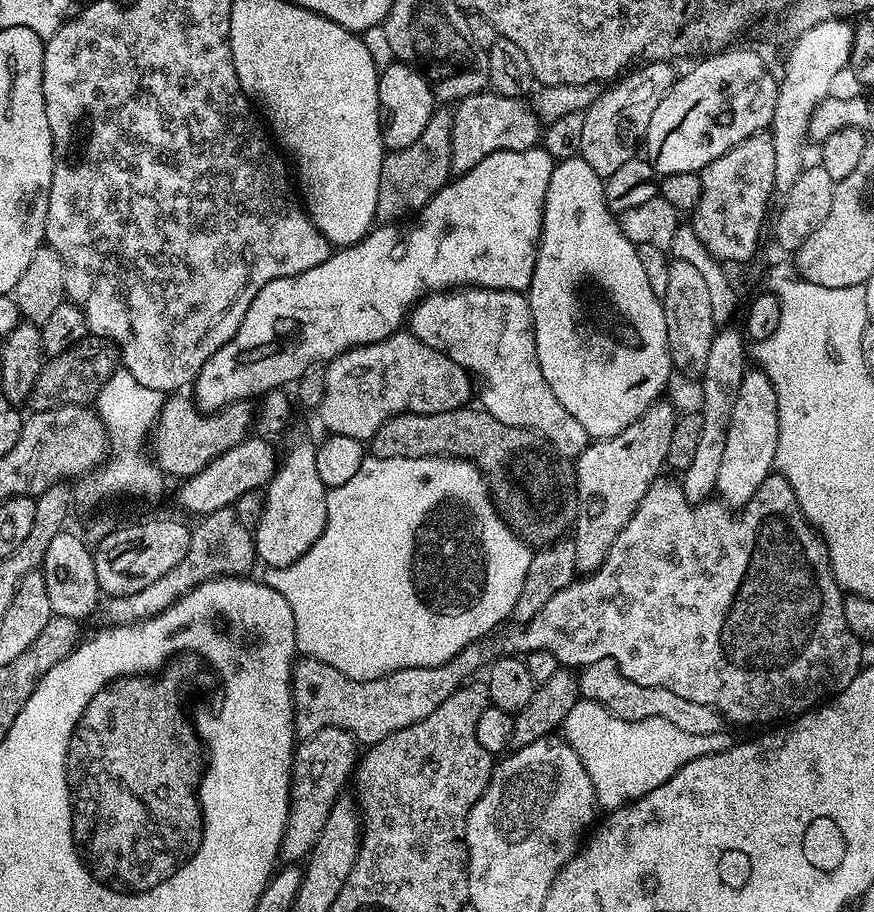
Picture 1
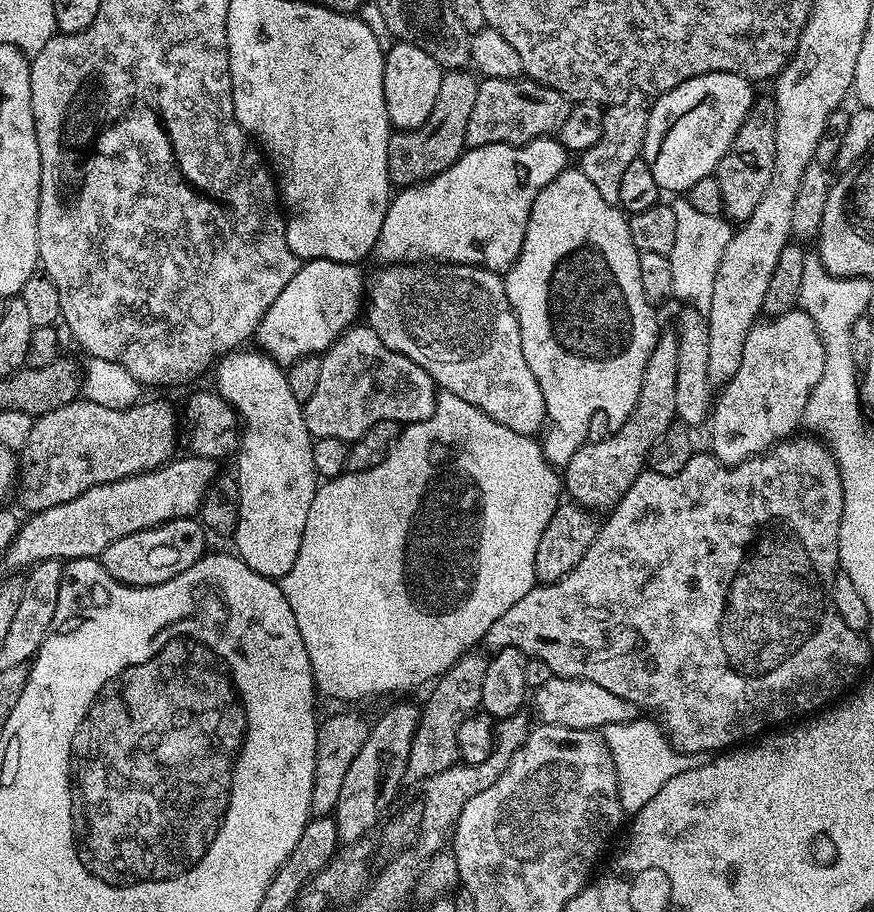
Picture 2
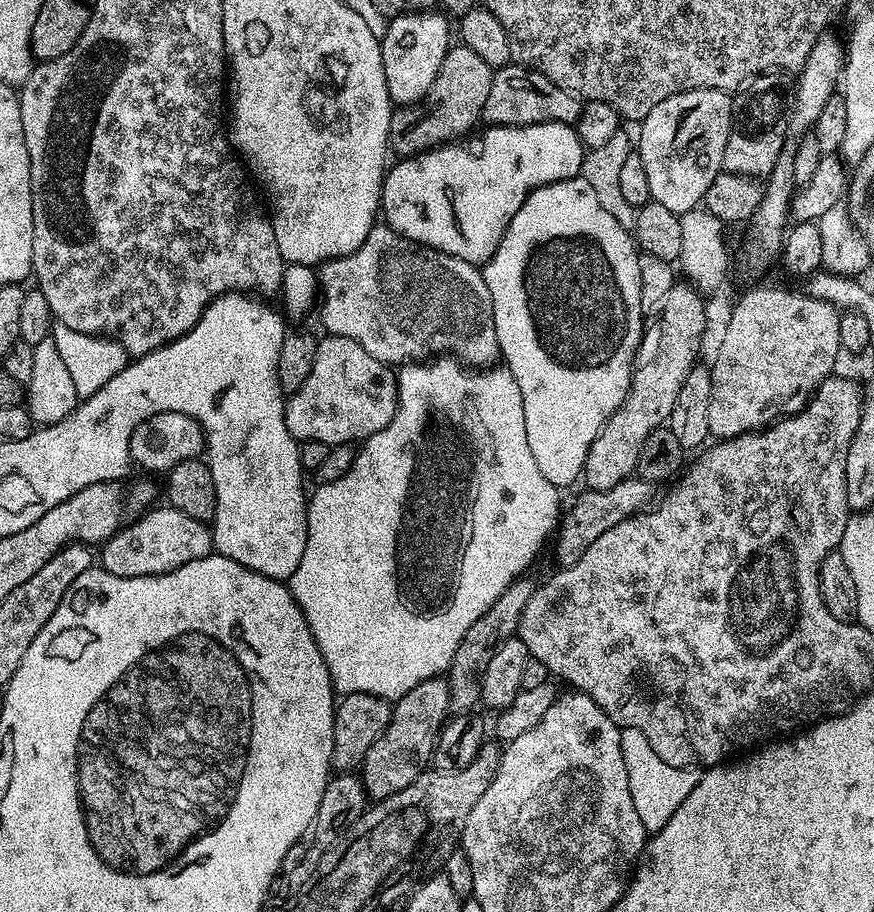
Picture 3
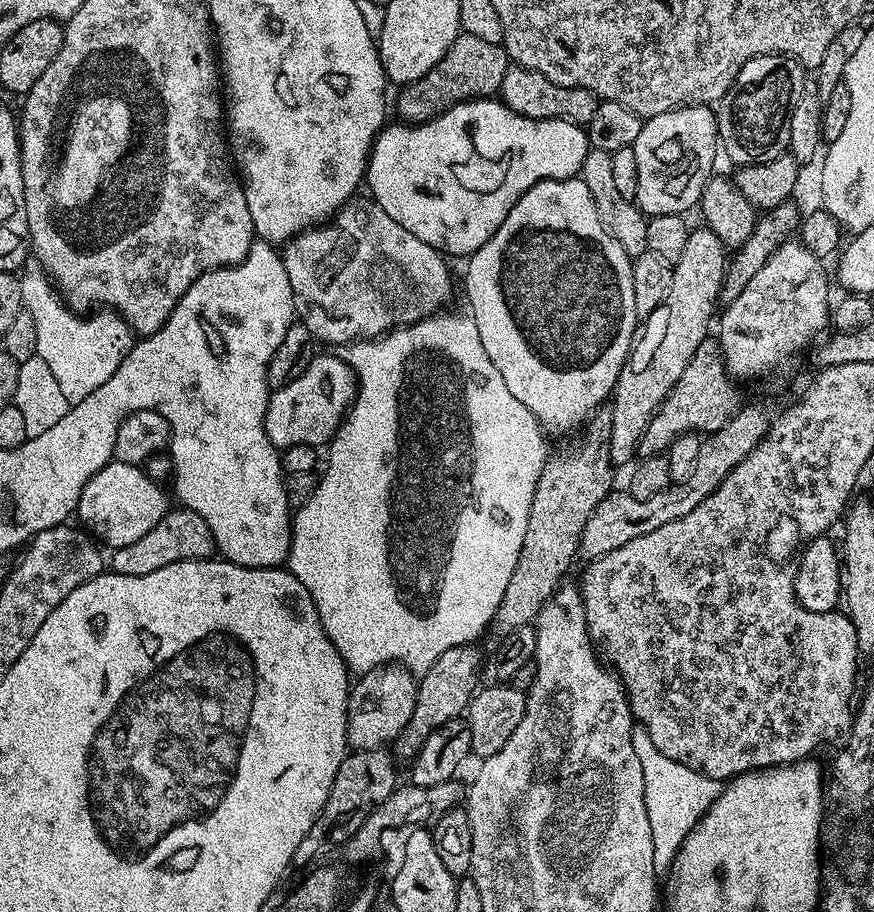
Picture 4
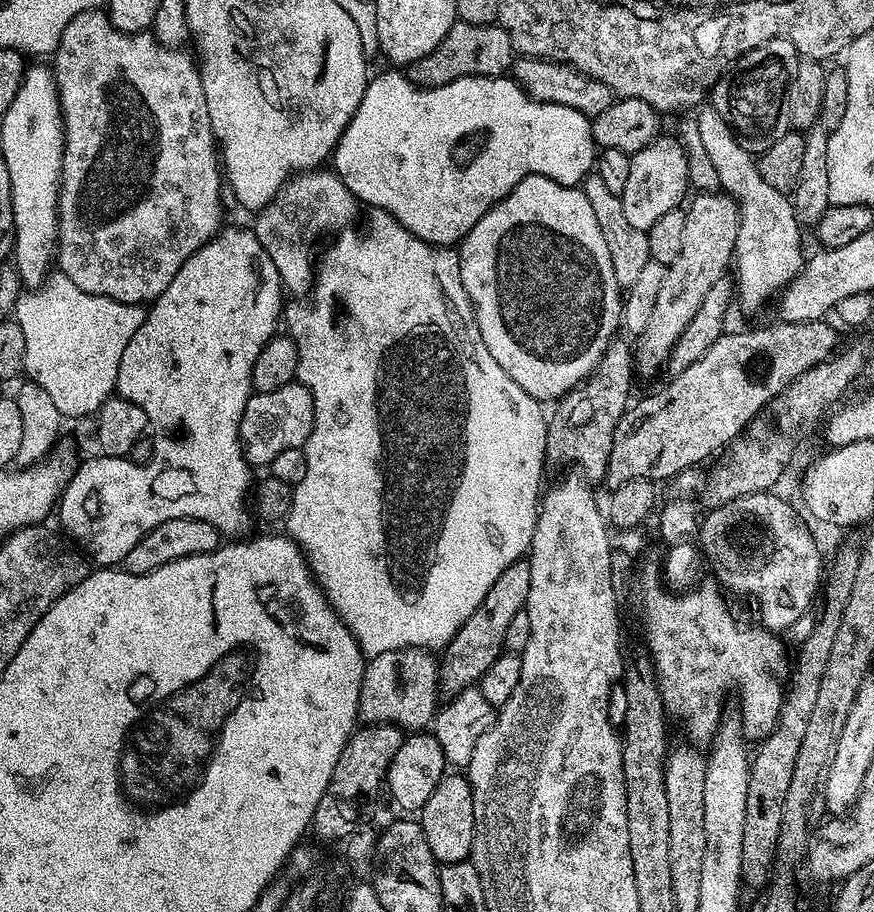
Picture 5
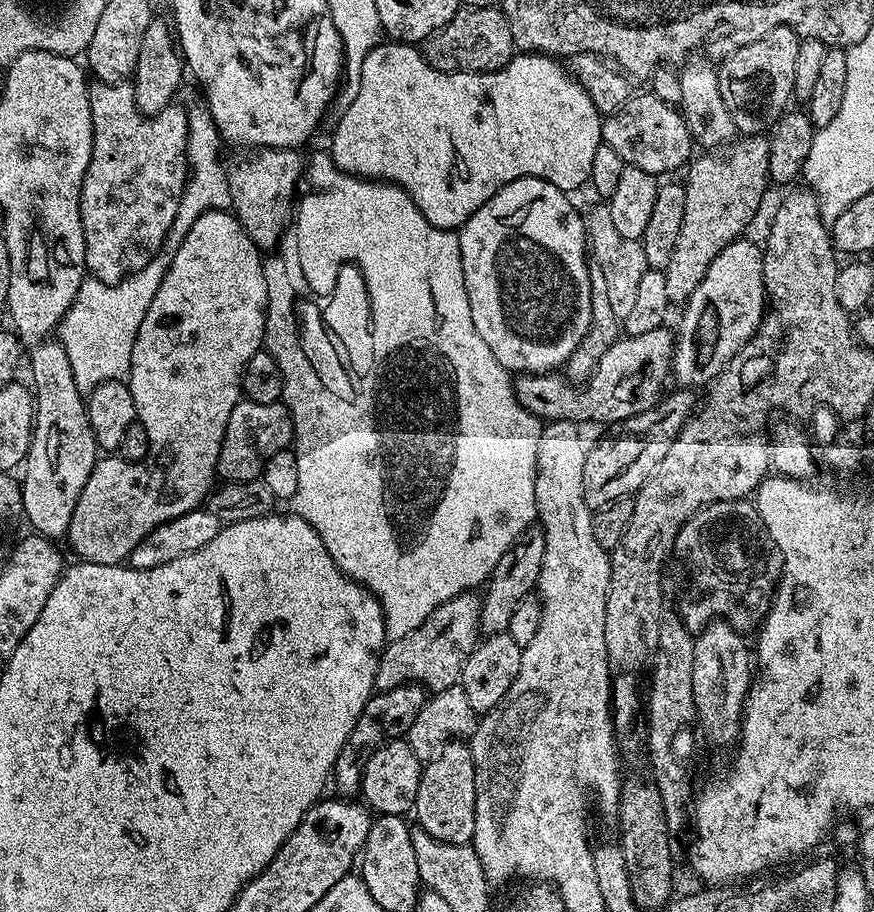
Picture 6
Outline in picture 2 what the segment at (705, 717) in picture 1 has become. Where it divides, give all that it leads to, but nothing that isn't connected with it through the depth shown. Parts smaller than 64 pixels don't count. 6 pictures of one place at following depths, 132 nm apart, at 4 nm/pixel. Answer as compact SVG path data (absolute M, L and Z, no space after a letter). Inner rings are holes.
M553 676L546 686L538 686L530 696L530 708L536 711L537 721L540 724L557 724L567 728L590 728L603 730L608 724L629 724L637 719L638 709L635 704L610 694L598 682Z

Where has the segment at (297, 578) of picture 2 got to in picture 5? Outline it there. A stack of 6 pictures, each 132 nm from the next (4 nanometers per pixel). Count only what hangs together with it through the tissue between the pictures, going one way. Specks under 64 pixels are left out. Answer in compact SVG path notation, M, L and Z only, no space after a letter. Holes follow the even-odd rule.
M372 208L369 213L368 228L362 229L361 232L355 232L355 227L352 226L343 229L333 239L337 240L325 250L324 257L321 260L319 257L318 267L314 272L314 283L310 289L310 296L311 303L316 308L316 324L312 324L312 328L316 328L316 332L312 332L312 344L316 344L316 340L320 340L320 352L324 352L324 356L316 356L316 352L304 352L304 356L298 356L295 379L297 381L308 380L308 384L312 384L310 394L314 402L314 426L310 430L310 438L304 443L306 475L302 477L302 482L295 484L292 489L292 509L286 521L286 527L288 527L286 532L295 540L301 552L304 553L304 557L307 558L308 567L312 569L312 575L316 577L316 582L323 590L324 597L332 603L333 610L342 618L342 622L347 628L352 631L354 638L360 643L360 648L365 657L371 658L399 648L443 649L448 641L454 638L454 634L458 634L462 622L466 622L466 618L470 618L470 614L474 614L474 610L478 610L478 606L482 606L482 598L486 598L486 593L490 591L490 586L494 586L498 574L502 574L502 570L506 570L506 566L510 566L515 560L521 559L531 549L536 513L542 499L540 479L544 476L544 464L546 465L548 455L546 442L548 441L549 417L546 412L544 416L543 410L540 409L543 408L541 401L535 400L530 394L526 394L526 390L522 390L522 386L518 386L518 382L514 382L514 378L510 378L510 374L506 374L506 370L502 370L502 366L498 366L498 362L494 362L490 350L486 350L486 342L482 342L482 334L478 330L476 312L466 294L466 286L462 286L459 251L452 246L428 244L425 240L418 239L414 234L410 234L410 230L406 230L406 226L399 224L389 212L384 212L380 208Z

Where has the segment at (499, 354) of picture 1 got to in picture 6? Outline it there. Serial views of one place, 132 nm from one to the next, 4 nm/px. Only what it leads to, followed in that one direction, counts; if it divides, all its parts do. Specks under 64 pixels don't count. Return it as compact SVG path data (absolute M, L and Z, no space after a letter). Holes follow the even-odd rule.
M261 148L251 154L253 156L244 156L227 165L232 198L230 208L236 221L244 227L246 234L250 234L257 248L267 250L279 242L288 224L288 215L291 212L293 215L296 187L300 180L302 184L306 163L299 156L301 153L291 148Z

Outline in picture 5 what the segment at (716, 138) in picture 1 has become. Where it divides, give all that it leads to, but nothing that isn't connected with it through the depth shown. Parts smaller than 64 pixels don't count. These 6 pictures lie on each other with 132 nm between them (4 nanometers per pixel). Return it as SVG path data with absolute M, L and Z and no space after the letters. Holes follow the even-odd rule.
M667 134L661 135L653 144L631 153L630 175L626 190L622 190L620 201L630 226L647 230L670 210L680 208L685 199L684 191L689 191L688 153L679 139L672 140Z

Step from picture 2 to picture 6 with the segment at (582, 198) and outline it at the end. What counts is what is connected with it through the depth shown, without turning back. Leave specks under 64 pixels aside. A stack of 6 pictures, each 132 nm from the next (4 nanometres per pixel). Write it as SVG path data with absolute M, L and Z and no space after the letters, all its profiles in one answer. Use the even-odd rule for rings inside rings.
M523 176L495 192L480 209L459 229L460 253L462 254L462 274L466 282L466 294L470 298L470 318L474 318L474 327L478 334L482 334L482 342L490 346L490 354L498 358L503 368L509 373L523 374L526 372L556 372L563 369L564 364L574 354L578 342L586 338L586 330L590 330L592 321L592 278L590 271L590 249L588 247L588 233L586 220L578 209L572 205L573 197L569 193L558 190L550 181L537 176Z

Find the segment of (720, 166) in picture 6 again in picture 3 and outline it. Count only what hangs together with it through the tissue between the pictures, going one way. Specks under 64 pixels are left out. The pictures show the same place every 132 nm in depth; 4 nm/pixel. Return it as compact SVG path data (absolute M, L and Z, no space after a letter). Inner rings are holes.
M676 282L659 311L647 321L632 363L630 390L586 454L582 480L591 491L610 490L610 486L629 479L636 471L638 454L642 454L642 442L650 438L655 428L667 425L674 402L678 402L678 394L682 394L682 382L686 382L686 374L690 374L699 361L696 359L700 356L700 343L708 328L704 300L692 284Z

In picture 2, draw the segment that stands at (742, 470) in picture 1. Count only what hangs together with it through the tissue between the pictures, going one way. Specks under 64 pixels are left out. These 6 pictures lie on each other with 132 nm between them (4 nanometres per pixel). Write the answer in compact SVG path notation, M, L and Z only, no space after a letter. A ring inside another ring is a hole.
M803 310L757 322L750 334L746 334L738 372L715 397L710 413L711 455L731 466L759 456L780 440L789 439L801 427L806 402L814 386L818 386L825 364L822 338L818 338L814 322Z

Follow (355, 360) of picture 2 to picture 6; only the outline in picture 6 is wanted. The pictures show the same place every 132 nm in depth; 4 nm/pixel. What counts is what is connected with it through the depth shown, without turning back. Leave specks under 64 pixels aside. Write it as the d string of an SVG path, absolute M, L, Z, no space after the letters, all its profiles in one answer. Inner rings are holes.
M241 398L234 410L230 410L230 422L226 422L224 437L216 463L219 479L224 482L241 484L247 480L261 479L264 463L278 450L293 443L292 416L283 403L265 404Z

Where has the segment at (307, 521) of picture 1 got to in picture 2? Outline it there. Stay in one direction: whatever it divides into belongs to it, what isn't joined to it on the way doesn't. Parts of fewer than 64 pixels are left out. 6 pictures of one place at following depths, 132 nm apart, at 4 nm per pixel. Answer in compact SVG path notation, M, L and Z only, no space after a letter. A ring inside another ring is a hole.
M232 350L227 354L219 357L218 363L220 365L216 368L216 385L215 391L219 396L232 405L236 409L242 421L242 435L240 437L240 447L235 453L234 461L236 460L236 470L234 470L234 477L238 488L238 518L236 533L234 535L235 555L239 556L242 562L246 562L246 566L250 566L250 570L254 570L258 574L267 576L269 578L279 578L290 570L290 566L294 566L294 558L298 558L298 550L302 542L302 530L306 530L306 517L310 514L310 502L314 502L314 494L318 487L318 477L314 470L314 454L312 453L312 441L314 437L306 430L306 418L304 417L304 410L302 404L298 399L294 398L293 391L287 385L287 371L281 365L277 364L272 357L267 356L266 353L253 350L253 352L240 352L244 350Z

